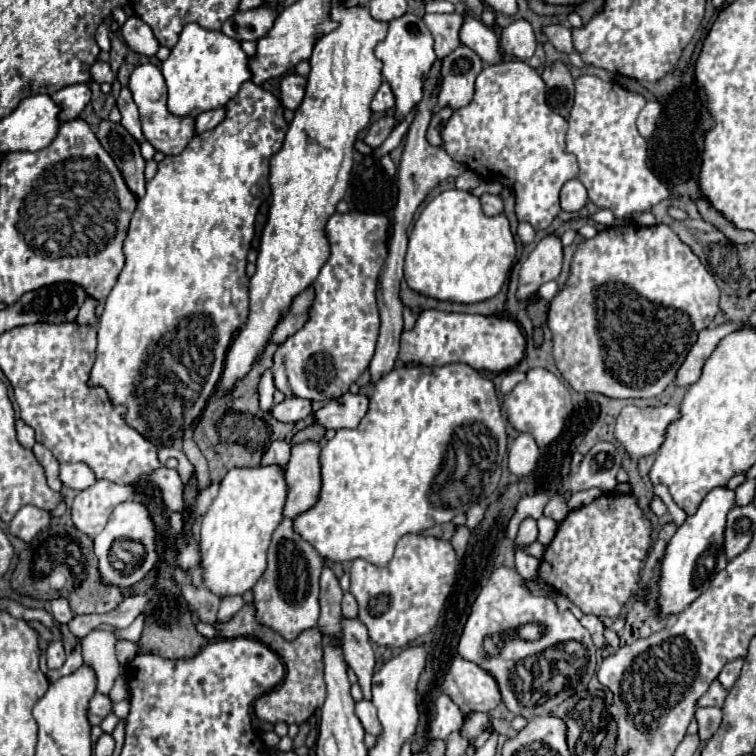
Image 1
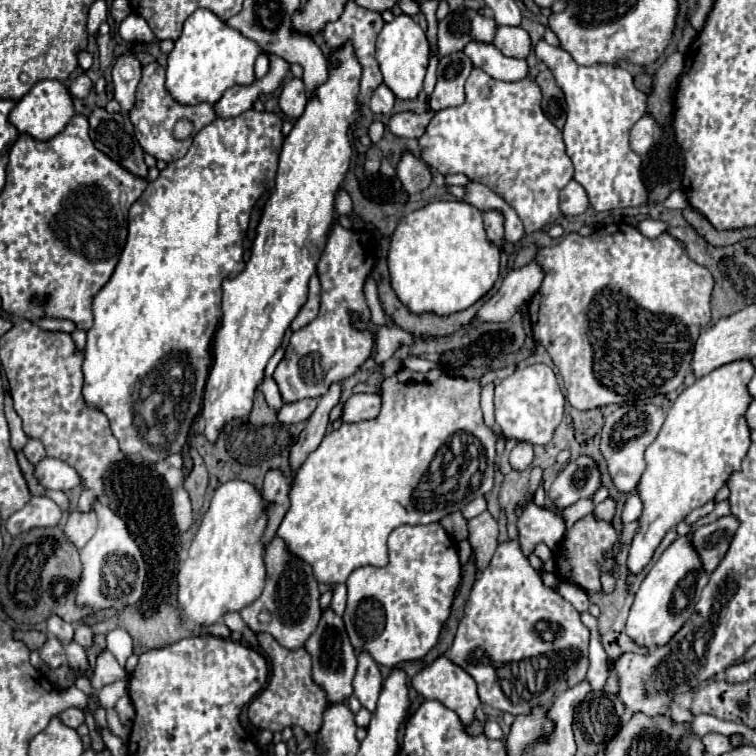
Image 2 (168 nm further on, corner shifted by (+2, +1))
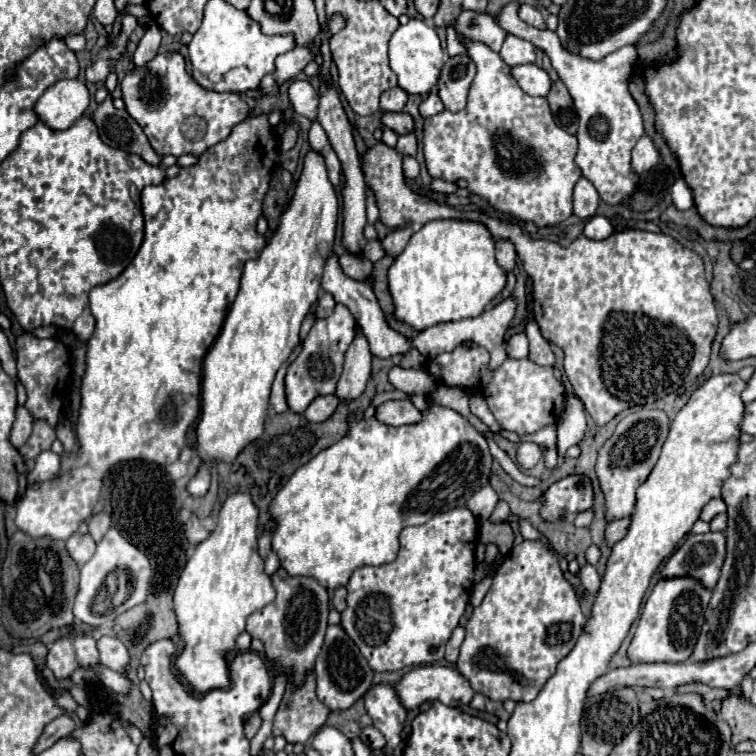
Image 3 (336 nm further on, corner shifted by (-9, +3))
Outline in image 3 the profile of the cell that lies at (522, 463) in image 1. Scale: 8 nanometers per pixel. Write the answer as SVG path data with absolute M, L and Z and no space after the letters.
M520 443L518 447L518 463L524 469L532 469L542 457L542 449L536 443Z

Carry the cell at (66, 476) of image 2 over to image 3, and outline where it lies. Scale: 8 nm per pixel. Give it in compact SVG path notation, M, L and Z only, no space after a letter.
M42 451L36 457L36 467L28 473L28 487L32 483L52 479L58 471L60 471L60 457L56 453L52 453L52 451Z

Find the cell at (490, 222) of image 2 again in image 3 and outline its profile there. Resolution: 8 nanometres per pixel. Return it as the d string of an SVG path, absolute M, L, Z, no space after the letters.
M496 241L496 263L506 271L510 273L516 265L516 251L514 251L514 245L510 241Z

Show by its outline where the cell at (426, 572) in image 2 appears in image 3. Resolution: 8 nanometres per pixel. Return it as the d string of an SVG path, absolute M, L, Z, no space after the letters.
M456 507L434 515L418 527L406 527L400 533L400 551L392 563L378 567L360 567L352 573L346 589L346 609L340 625L356 643L374 671L398 671L404 667L432 665L444 659L444 647L456 629L470 601L474 577L474 541L478 541L478 519L466 507Z

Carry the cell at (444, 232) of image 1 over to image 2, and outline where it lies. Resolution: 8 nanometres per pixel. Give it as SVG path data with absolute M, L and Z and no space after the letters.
M433 201L405 215L405 219L391 235L387 261L391 271L391 285L397 297L401 297L401 301L409 307L409 311L413 313L433 311L437 315L449 315L471 307L495 285L499 277L501 251L487 237L481 211L477 207L473 207L467 201Z

